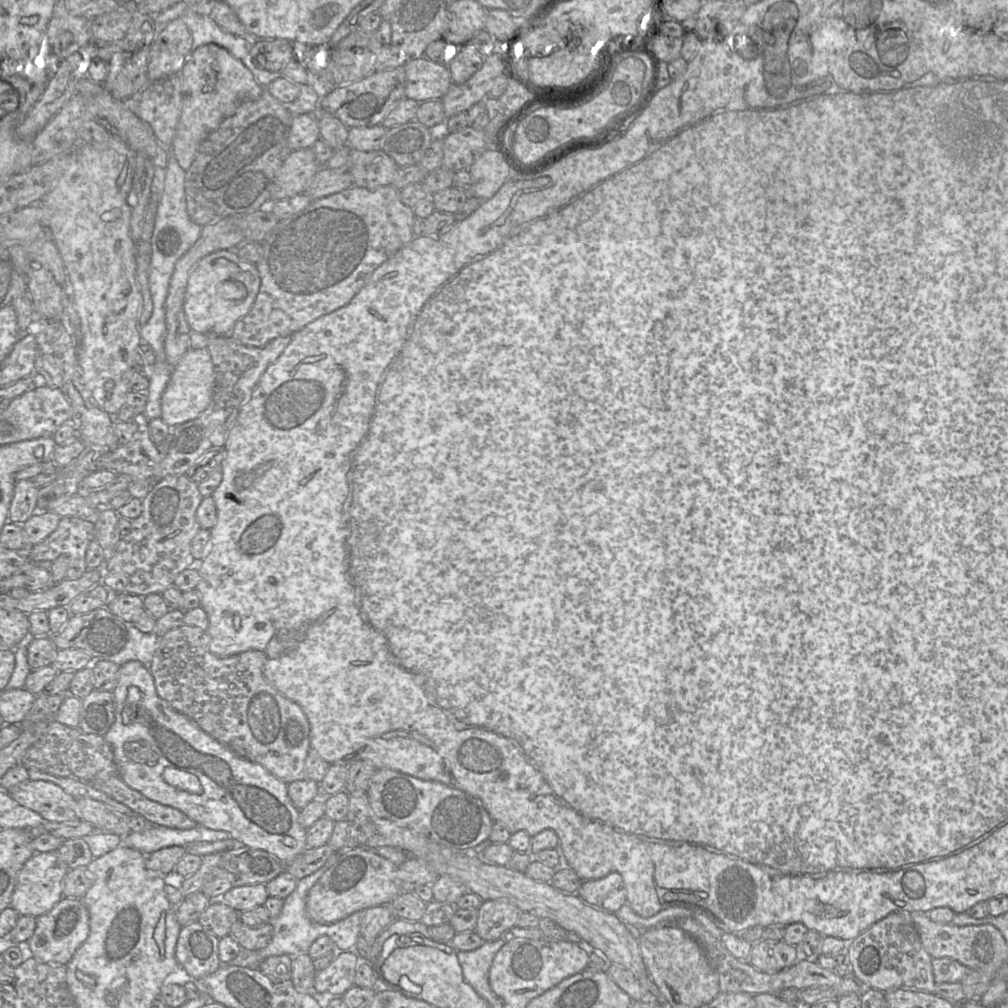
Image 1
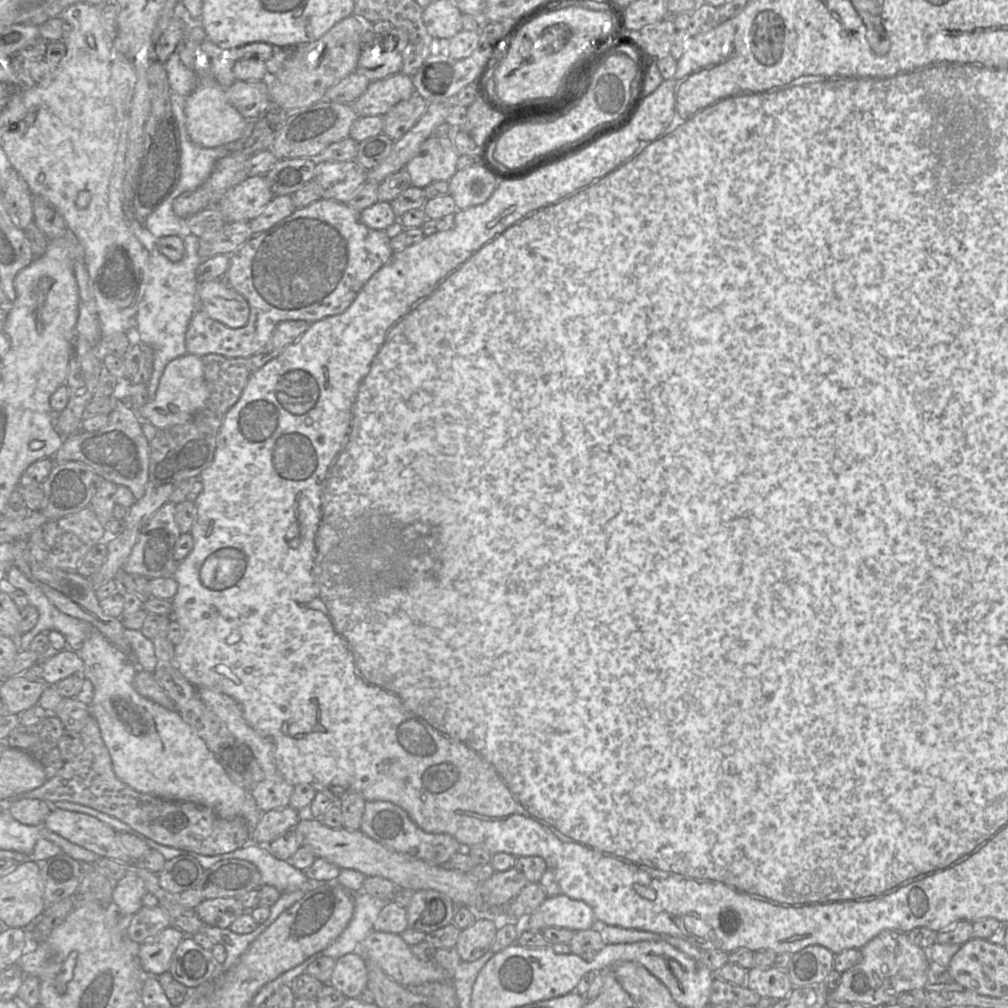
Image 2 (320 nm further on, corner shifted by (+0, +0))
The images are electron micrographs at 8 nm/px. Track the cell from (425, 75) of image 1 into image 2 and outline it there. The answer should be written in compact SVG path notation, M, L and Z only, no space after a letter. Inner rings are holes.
M398 72L386 78L373 80L351 106L358 115L384 116L398 102L415 92L412 76Z

